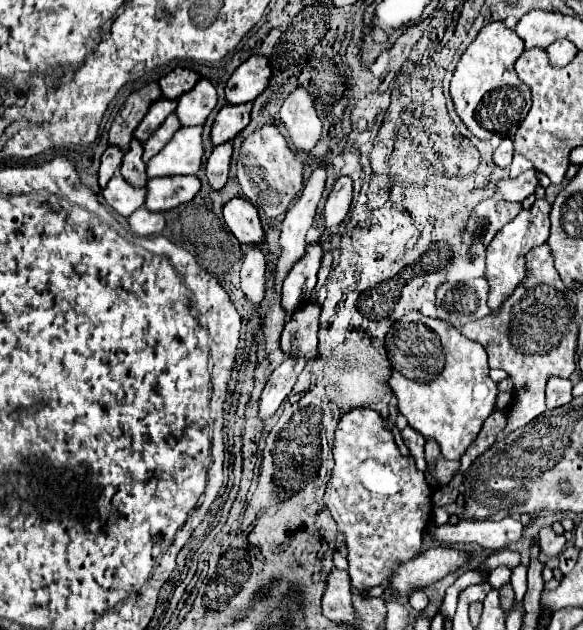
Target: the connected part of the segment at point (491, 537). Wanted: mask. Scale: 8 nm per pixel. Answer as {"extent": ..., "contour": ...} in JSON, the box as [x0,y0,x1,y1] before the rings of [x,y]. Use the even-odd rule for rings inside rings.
{"extent":[429,516,523,550],"contour":[[[505,516],[503,520],[459,520],[455,526],[431,524],[429,530],[441,542],[475,542],[483,548],[499,550],[521,540],[523,524],[513,516]]]}

